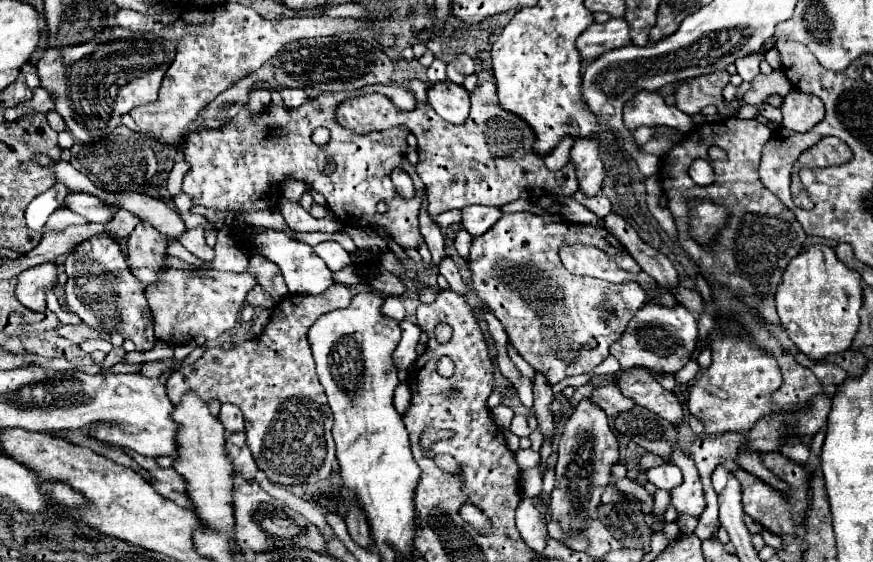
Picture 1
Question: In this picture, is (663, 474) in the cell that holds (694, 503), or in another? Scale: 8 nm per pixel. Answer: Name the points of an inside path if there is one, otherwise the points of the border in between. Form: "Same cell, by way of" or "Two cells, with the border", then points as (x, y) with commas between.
Two cells, with the border (670, 464), (676, 465), (677, 468), (680, 468), (683, 475), (683, 481), (681, 482), (681, 485), (678, 485), (676, 489), (672, 489), (671, 492)

